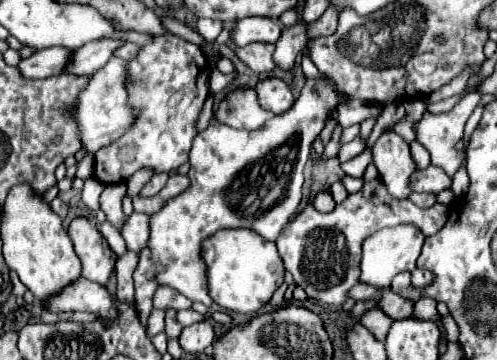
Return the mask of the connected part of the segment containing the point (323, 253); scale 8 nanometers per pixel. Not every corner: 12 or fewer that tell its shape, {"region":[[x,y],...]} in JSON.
{"region":[[366,182],[332,212],[306,206],[276,240],[310,300],[342,306],[362,242],[384,226],[426,236],[448,208]]}

